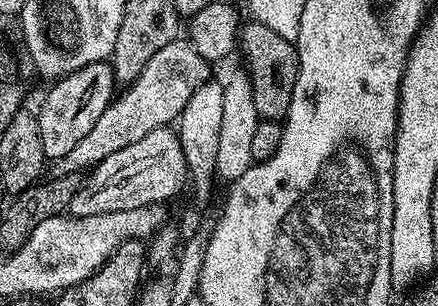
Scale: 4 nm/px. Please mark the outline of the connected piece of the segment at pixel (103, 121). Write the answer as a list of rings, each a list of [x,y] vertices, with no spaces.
[[[177,38],[162,46],[162,50],[158,50],[158,54],[154,54],[154,58],[146,62],[146,67],[142,69],[142,74],[138,74],[135,82],[127,85],[110,102],[110,106],[106,106],[98,122],[94,122],[94,127],[86,133],[86,138],[82,138],[82,142],[78,142],[78,146],[74,146],[70,154],[51,165],[51,175],[69,176],[72,172],[91,170],[110,158],[110,154],[118,154],[118,150],[138,142],[138,138],[146,138],[146,134],[179,121],[194,90],[198,90],[209,80],[208,68],[209,61],[204,60],[202,54],[198,54],[198,50],[194,50],[187,39]]]

